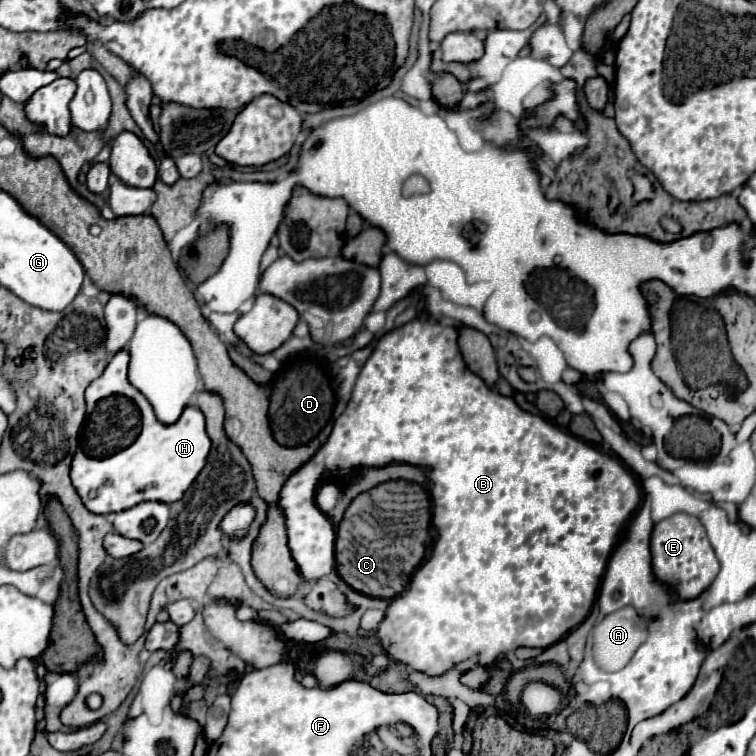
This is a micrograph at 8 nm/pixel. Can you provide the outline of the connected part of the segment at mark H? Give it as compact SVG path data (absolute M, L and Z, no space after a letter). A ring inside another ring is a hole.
M126 350L116 352L102 376L90 382L84 396L86 420L78 446L84 456L78 456L76 450L70 478L84 506L94 514L128 510L146 500L166 504L180 500L204 468L210 452L204 414L190 406L176 424L160 424L150 402L128 382L128 362L130 356Z

